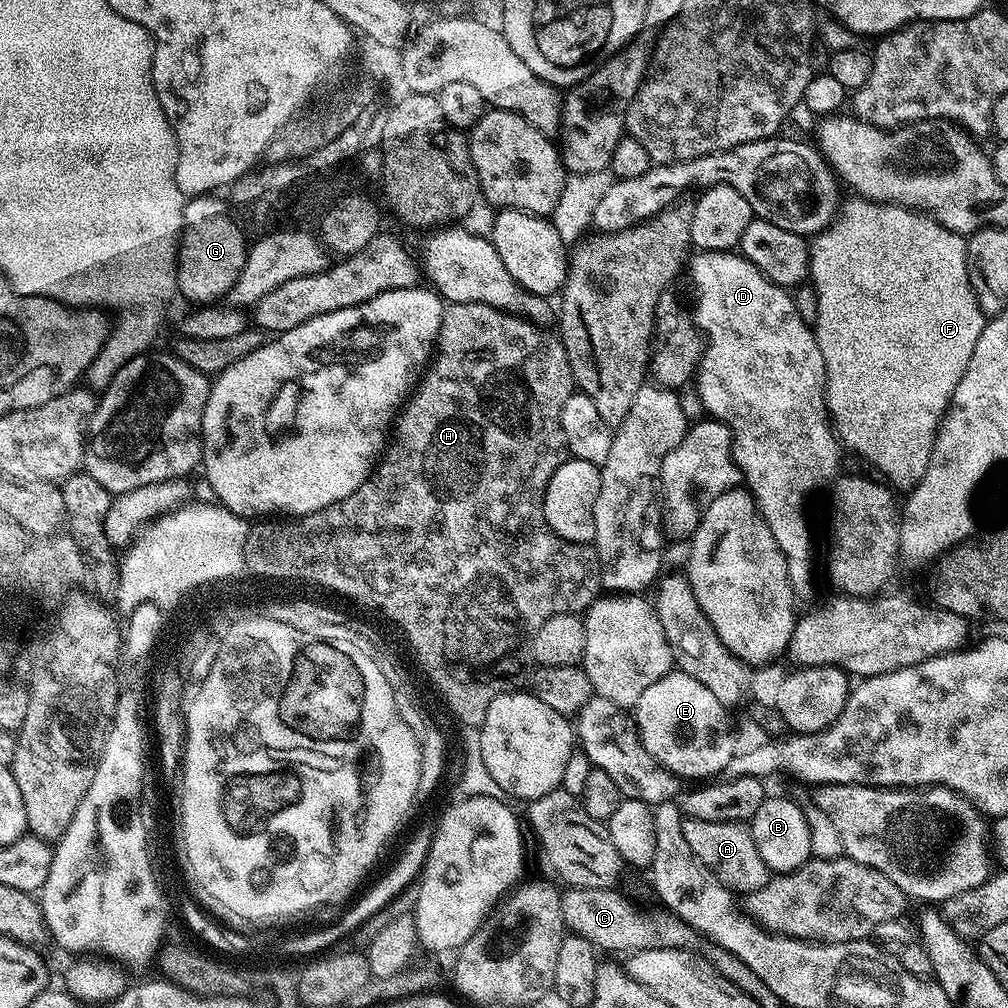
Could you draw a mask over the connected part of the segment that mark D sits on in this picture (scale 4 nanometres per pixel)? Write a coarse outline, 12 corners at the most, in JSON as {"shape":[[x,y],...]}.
{"shape":[[732,252],[693,255],[694,377],[797,597],[837,475],[811,323]]}

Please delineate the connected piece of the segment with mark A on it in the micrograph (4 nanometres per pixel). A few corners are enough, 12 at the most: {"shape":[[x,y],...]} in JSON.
{"shape":[[685,819],[690,850],[733,893],[770,870],[747,823]]}

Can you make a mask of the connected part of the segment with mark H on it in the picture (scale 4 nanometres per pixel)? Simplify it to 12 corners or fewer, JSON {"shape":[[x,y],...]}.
{"shape":[[449,303],[354,494],[246,567],[379,605],[479,726],[602,592],[559,335]]}

